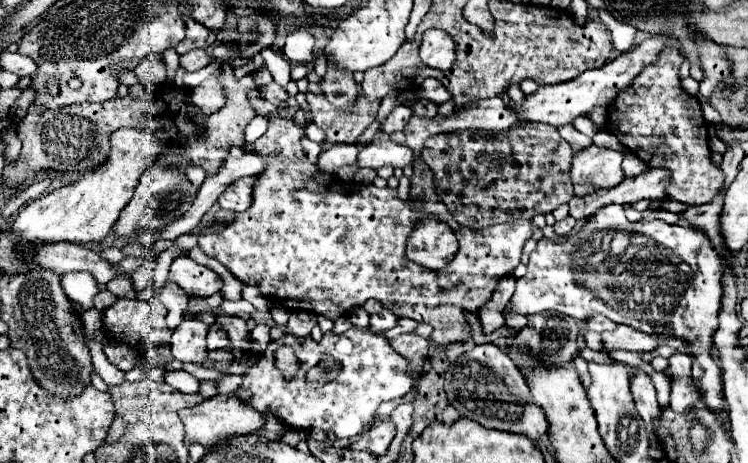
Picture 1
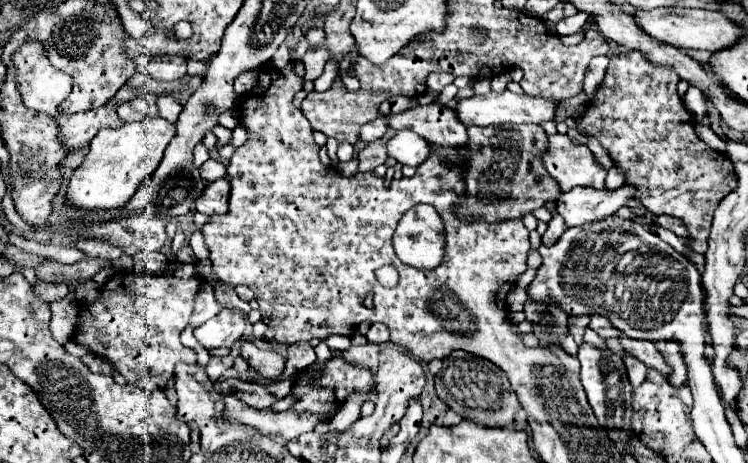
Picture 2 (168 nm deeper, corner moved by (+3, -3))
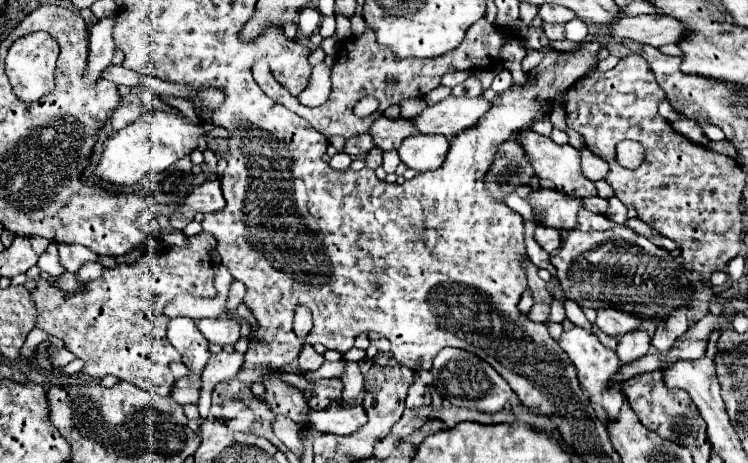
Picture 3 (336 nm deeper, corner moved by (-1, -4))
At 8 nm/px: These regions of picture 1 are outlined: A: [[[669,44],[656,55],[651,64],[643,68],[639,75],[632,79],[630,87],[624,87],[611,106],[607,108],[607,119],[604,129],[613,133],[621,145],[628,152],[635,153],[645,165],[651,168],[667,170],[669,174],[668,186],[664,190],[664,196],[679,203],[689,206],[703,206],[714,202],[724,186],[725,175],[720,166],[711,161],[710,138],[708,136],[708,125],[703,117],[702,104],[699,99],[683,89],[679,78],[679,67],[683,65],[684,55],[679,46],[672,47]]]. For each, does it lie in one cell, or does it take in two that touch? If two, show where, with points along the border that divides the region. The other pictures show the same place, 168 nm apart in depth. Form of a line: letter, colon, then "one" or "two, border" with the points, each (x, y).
A: one

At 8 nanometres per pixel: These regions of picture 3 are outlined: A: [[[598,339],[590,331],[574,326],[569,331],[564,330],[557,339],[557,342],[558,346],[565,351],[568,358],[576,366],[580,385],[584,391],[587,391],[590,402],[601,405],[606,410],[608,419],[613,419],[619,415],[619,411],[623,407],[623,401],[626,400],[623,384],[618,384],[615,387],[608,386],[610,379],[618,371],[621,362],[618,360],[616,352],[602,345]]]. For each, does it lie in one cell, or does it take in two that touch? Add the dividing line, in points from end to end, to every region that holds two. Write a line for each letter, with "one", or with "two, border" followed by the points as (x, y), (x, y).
A: one

